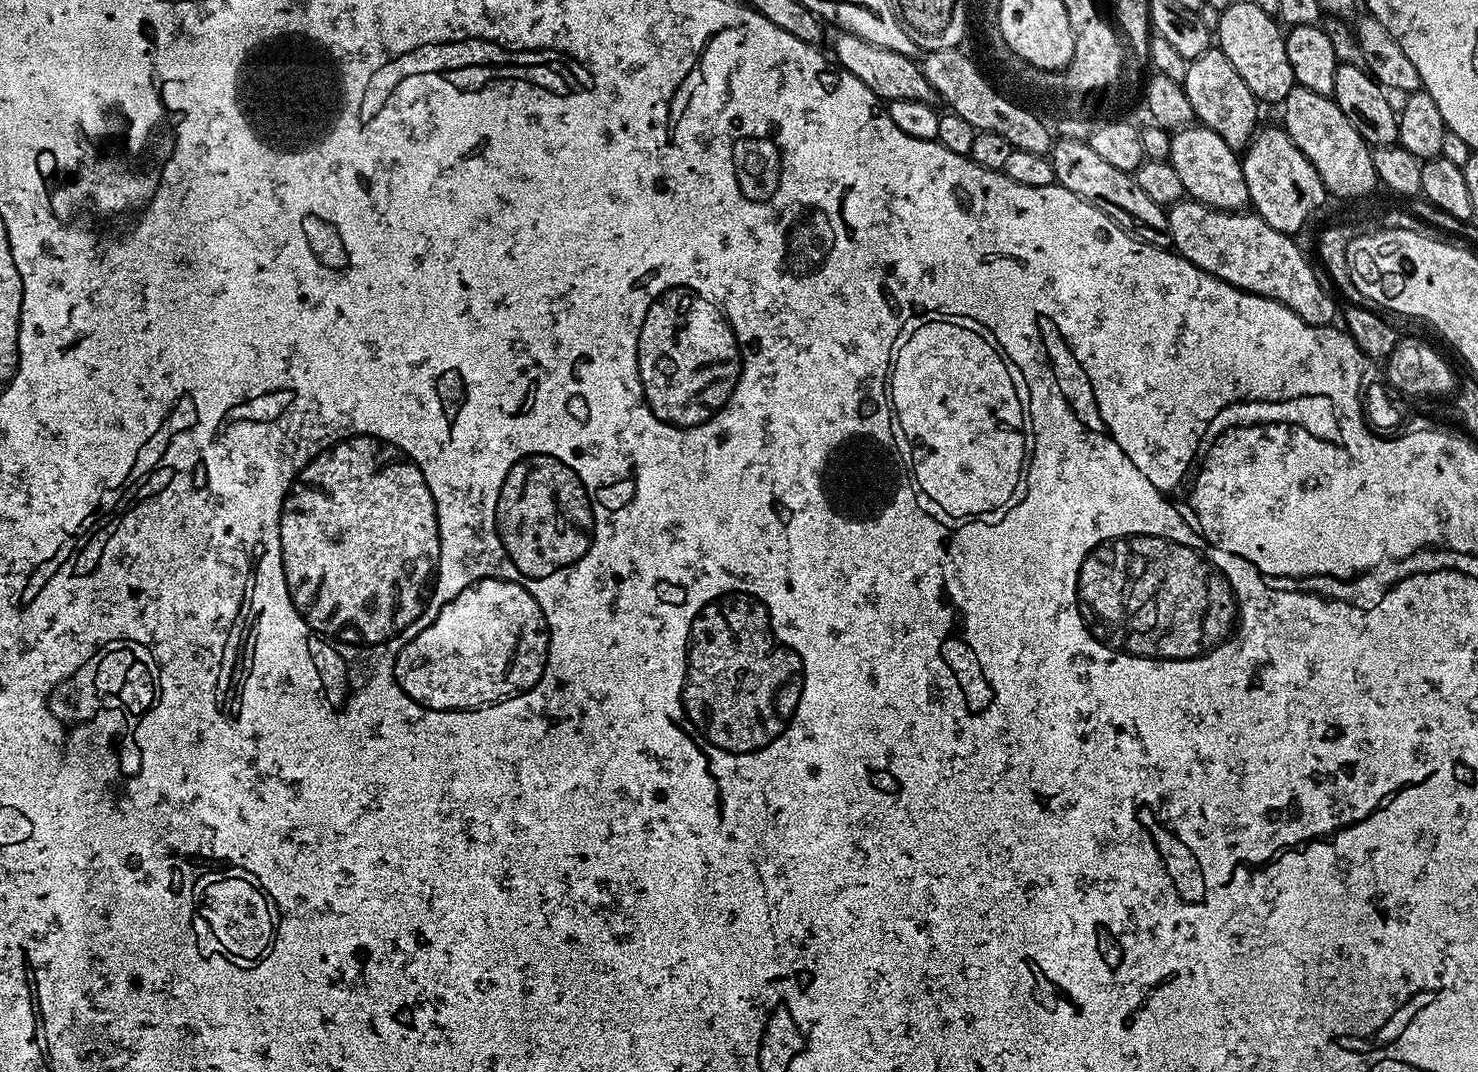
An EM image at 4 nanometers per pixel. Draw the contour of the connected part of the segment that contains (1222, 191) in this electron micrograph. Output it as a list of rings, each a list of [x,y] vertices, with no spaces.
[[[1203,126],[1181,128],[1171,133],[1171,138],[1167,161],[1174,166],[1174,171],[1177,172],[1185,193],[1191,199],[1197,200],[1199,204],[1205,204],[1207,208],[1217,208],[1219,212],[1238,212],[1249,207],[1244,166],[1237,149],[1226,146],[1226,142],[1222,142],[1222,138],[1214,134],[1214,130]]]

